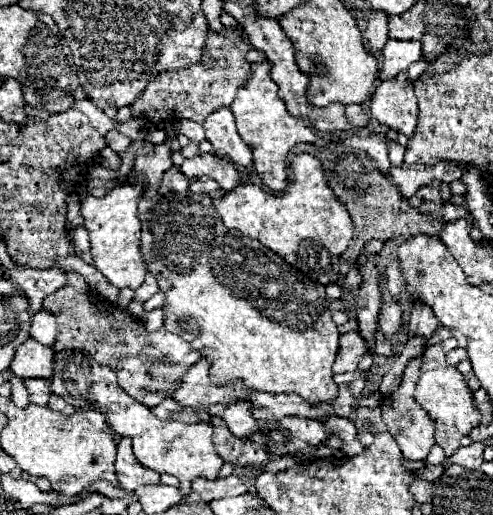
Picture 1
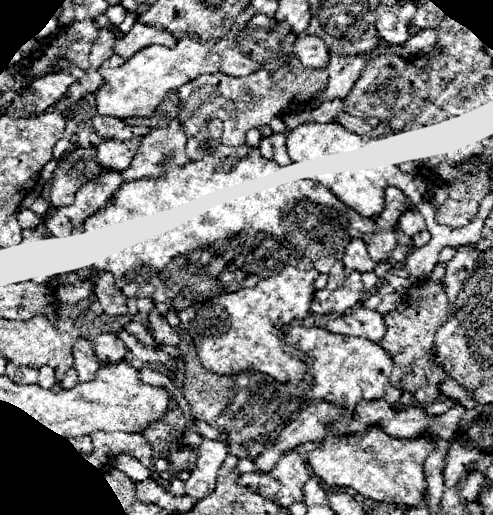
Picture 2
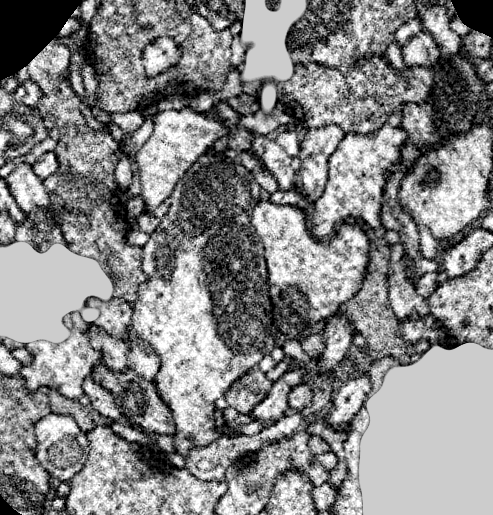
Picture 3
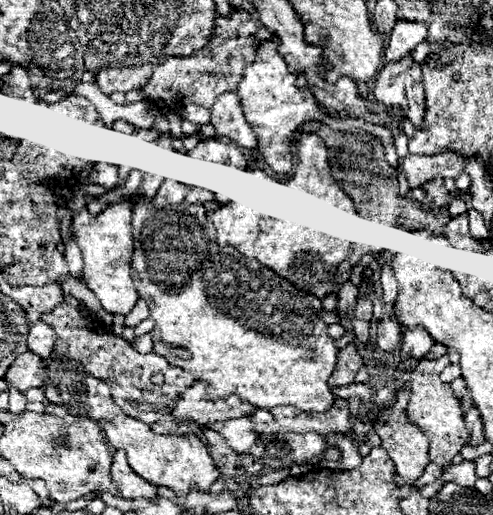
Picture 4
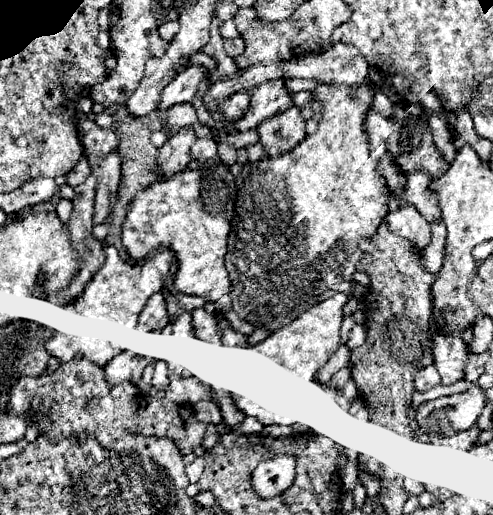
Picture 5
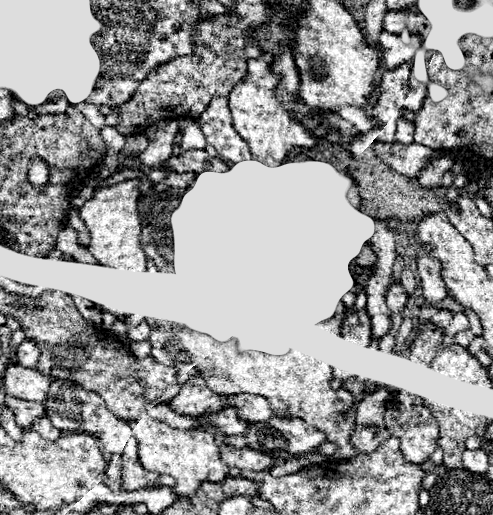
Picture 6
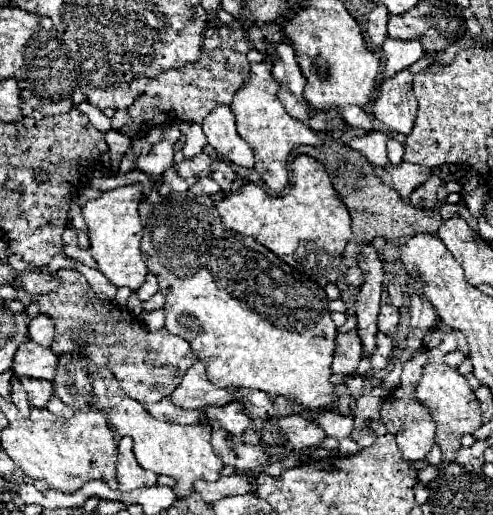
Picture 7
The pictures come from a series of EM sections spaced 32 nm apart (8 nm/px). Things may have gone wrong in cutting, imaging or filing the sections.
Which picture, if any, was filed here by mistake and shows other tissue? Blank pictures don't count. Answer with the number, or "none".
none

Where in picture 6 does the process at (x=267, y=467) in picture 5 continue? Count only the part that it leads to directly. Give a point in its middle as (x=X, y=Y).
(x=39, y=176)

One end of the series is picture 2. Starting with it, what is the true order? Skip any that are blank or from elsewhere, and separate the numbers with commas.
2, 4, 1, 7, 6, 3, 5

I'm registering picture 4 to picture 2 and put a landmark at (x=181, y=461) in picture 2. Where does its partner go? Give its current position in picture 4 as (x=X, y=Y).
(x=442, y=193)

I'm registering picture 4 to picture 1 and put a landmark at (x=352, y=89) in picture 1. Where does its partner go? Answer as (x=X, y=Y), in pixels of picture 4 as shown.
(x=360, y=67)

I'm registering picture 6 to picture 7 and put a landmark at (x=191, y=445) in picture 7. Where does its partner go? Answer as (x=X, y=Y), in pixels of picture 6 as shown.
(x=195, y=445)

